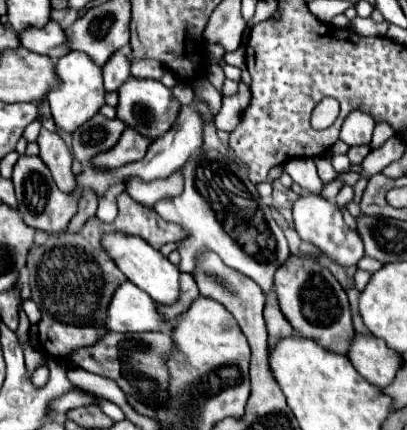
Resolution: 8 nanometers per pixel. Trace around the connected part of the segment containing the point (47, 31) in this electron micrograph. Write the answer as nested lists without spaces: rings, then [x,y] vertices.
[[[50,21],[42,29],[22,31],[20,33],[20,43],[28,51],[48,55],[48,57],[62,57],[70,51],[68,37],[66,37],[64,29],[60,27],[60,23],[56,23],[56,21]]]

